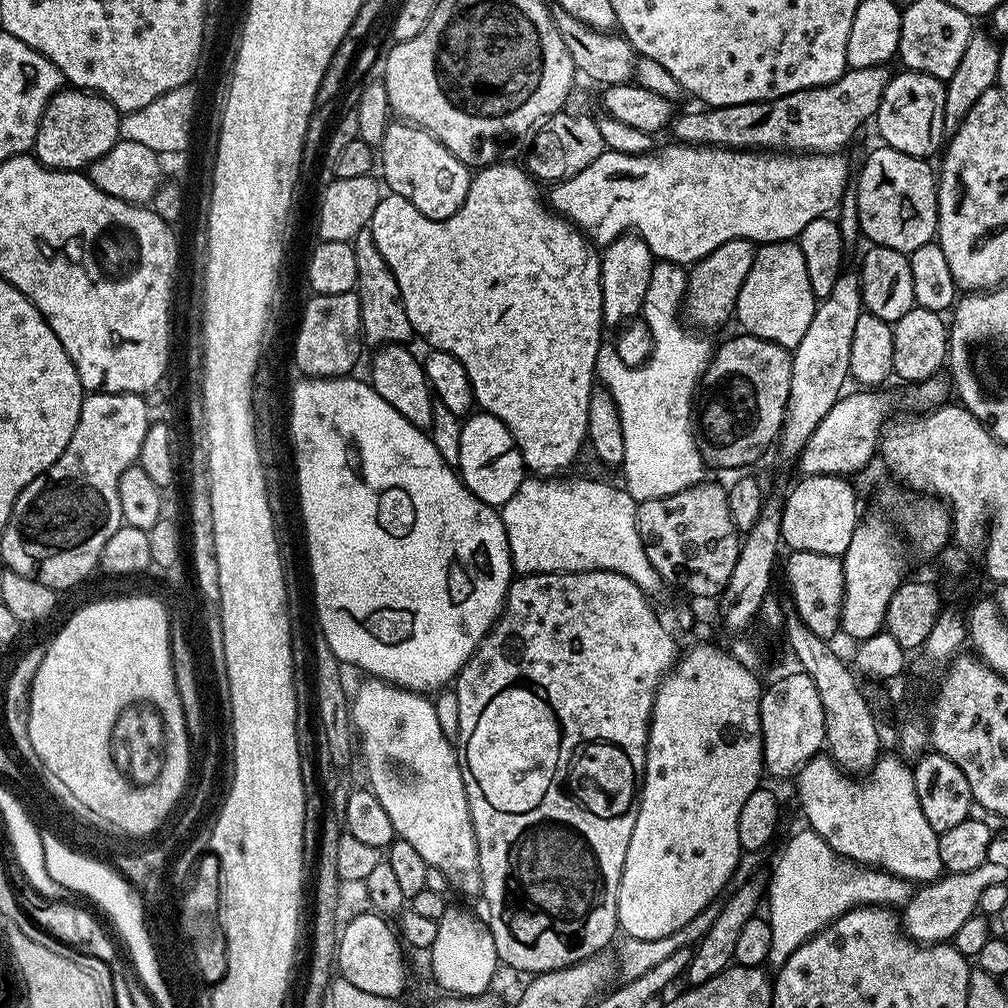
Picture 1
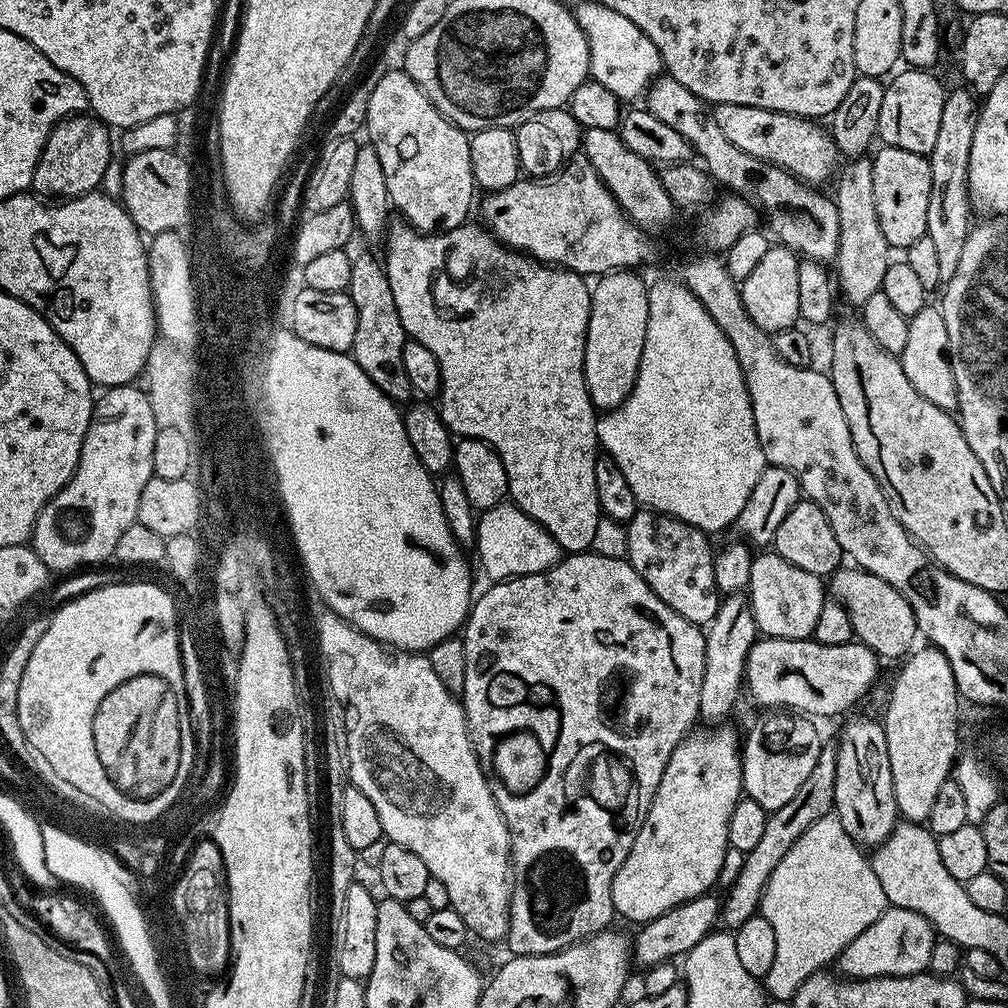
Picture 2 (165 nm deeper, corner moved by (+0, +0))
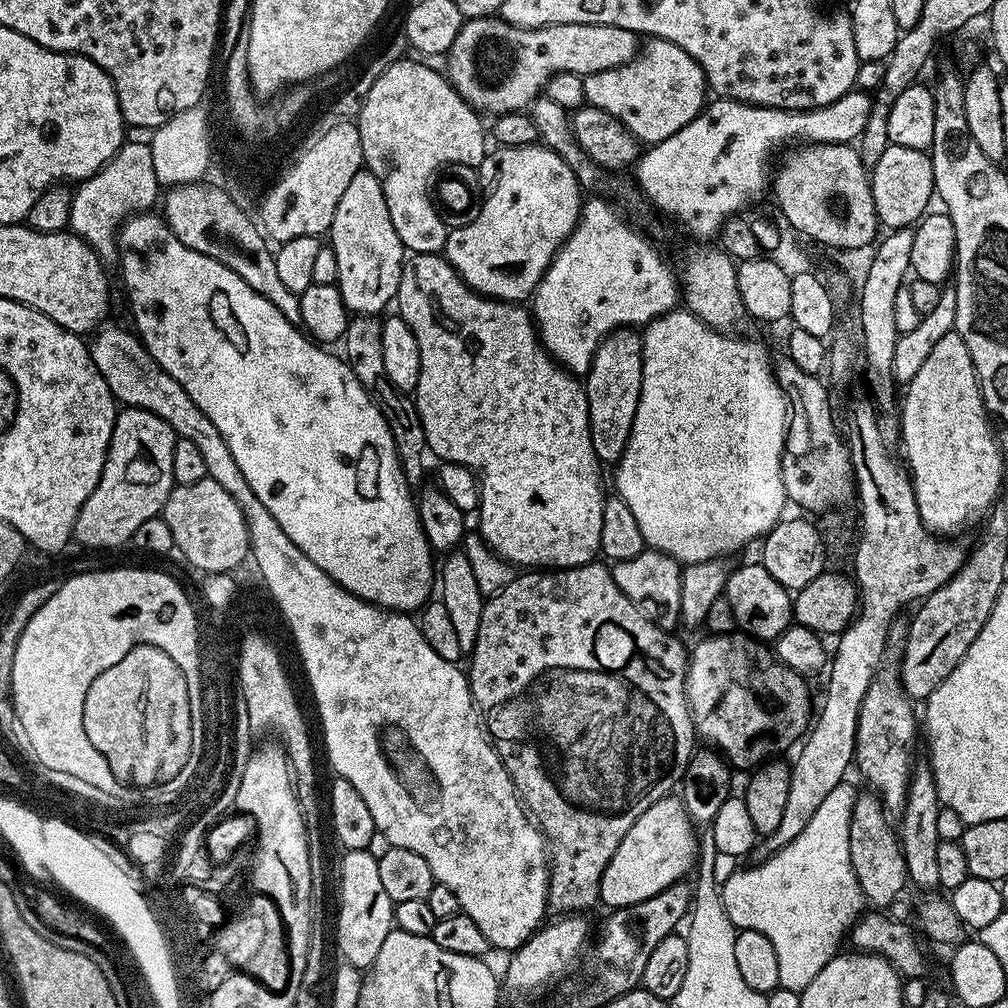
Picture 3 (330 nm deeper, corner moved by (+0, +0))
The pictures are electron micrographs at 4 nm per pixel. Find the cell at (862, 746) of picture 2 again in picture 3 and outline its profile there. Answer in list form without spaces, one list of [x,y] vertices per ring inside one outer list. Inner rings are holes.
[[[864,794],[857,795],[856,801],[854,802],[854,810],[852,811],[852,818],[850,822],[850,862],[854,866],[854,874],[858,878],[858,886],[862,886],[862,894],[864,895],[865,901],[867,901],[873,909],[888,910],[888,907],[890,907],[891,904],[899,898],[900,891],[903,890],[904,884],[907,885],[909,883],[908,871],[906,870],[906,862],[904,861],[904,852],[900,849],[900,838],[897,829],[894,827],[894,824],[892,829],[892,824],[888,821],[890,816],[885,809],[884,803],[882,803],[879,796],[875,794],[867,795],[868,796],[864,796]]]

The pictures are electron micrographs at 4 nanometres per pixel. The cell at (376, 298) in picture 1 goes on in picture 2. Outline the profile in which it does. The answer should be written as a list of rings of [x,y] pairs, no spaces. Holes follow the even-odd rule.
[[[357,255],[352,261],[350,282],[346,291],[354,302],[354,310],[358,310],[358,330],[354,330],[350,353],[352,359],[358,362],[358,366],[362,366],[364,373],[372,379],[374,386],[378,386],[378,390],[382,390],[382,394],[395,400],[397,405],[407,405],[413,399],[414,393],[410,378],[406,378],[406,370],[402,368],[406,333],[398,318],[398,306],[394,306],[394,294],[390,290],[383,263],[376,261],[375,264],[370,257]]]

